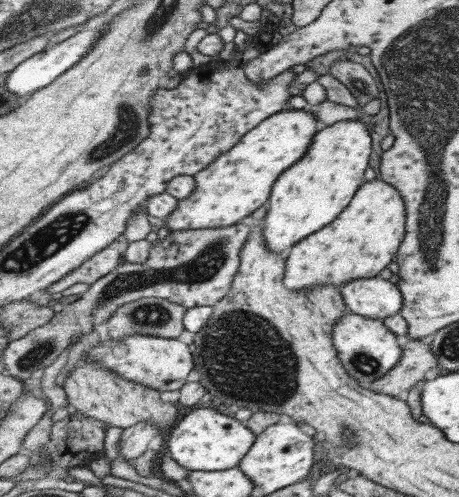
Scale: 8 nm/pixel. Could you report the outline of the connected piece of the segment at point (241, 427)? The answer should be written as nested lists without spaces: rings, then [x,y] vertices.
[[[213,406],[193,409],[187,413],[167,442],[168,453],[189,471],[215,472],[239,467],[243,458],[252,450],[257,436],[243,422],[235,420],[232,414],[221,414]]]

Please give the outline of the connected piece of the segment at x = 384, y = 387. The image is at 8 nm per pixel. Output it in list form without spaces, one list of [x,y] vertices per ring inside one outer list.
[[[410,338],[402,347],[399,362],[395,363],[385,375],[364,384],[371,392],[387,394],[393,398],[399,398],[401,392],[407,392],[411,386],[415,386],[427,369],[437,364],[435,356],[431,354],[429,345],[419,340]]]

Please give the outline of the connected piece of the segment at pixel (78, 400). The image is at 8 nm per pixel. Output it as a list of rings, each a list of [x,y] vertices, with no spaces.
[[[80,360],[67,375],[65,392],[71,409],[121,429],[132,428],[138,422],[155,422],[162,434],[167,435],[167,428],[171,428],[179,416],[175,403],[163,402],[157,389],[127,379],[101,363],[85,363]]]

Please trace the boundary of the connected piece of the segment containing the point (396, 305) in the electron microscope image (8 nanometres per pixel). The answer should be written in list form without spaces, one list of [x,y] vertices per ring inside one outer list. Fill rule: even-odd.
[[[380,276],[351,279],[339,286],[349,313],[380,319],[401,310],[399,289]]]

